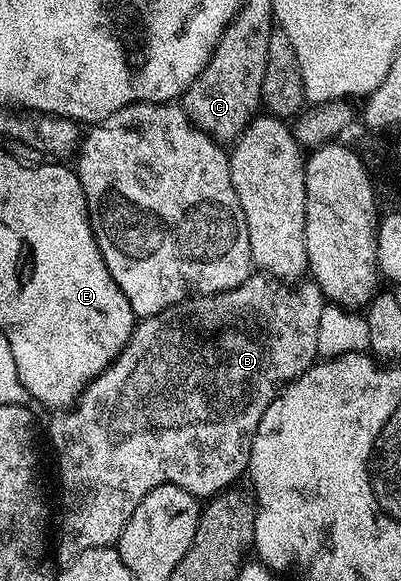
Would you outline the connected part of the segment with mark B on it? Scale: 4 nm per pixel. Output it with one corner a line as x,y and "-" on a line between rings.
253,273
249,275
246,281
242,281
242,285
238,285
234,289
229,291
217,291
215,295
198,295
195,297
189,297
176,303
173,307
168,307
162,313
157,315
149,315
141,318
137,322
136,326
132,328
132,336
128,338
128,343
120,352
117,357
100,375
95,375
91,381
88,382
87,387
81,392
80,398
76,400
74,406
71,409
60,409
55,412
56,415
48,423
48,443
50,444
51,450
55,450
57,447
72,447
72,451
68,451
68,455
80,455
80,463
92,463
92,459
88,459
88,455
96,455
96,463
108,463
108,455
116,455
116,451
112,451
112,447
140,447
140,451
148,451
148,488
154,489
158,485
163,483
173,483
178,485
182,489
186,489
190,494
197,497
211,497
218,494
219,491
231,488
232,483
239,475
243,476
248,469
248,458
250,457
250,449
252,448
252,435
258,429
258,425
262,421
262,413
266,413
266,409
274,401
274,397
279,395
282,388
291,383
293,379
297,379
299,375
304,372
307,367
312,366
313,363
317,362
318,354
318,319
322,314
322,309
326,304
324,294
320,291
319,285
311,281
296,281
288,282
282,279
276,279
273,275
267,273

